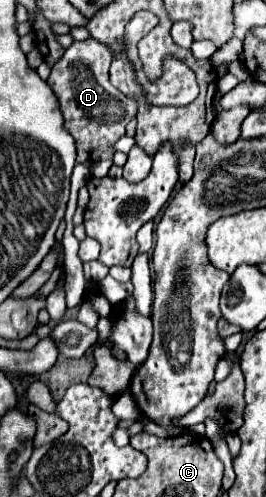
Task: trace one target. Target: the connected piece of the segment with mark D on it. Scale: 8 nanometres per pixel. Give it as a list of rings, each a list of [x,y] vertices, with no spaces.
[[[89,38],[85,42],[73,42],[71,48],[65,50],[63,58],[59,62],[55,62],[51,76],[47,80],[47,84],[53,88],[53,92],[59,98],[61,104],[61,112],[65,116],[65,128],[73,134],[77,148],[89,152],[89,156],[95,160],[107,160],[113,156],[111,146],[125,134],[125,126],[127,122],[137,114],[137,104],[131,98],[125,98],[123,92],[119,92],[117,88],[109,86],[109,64],[111,64],[111,54],[107,46],[101,46],[101,42]]]

